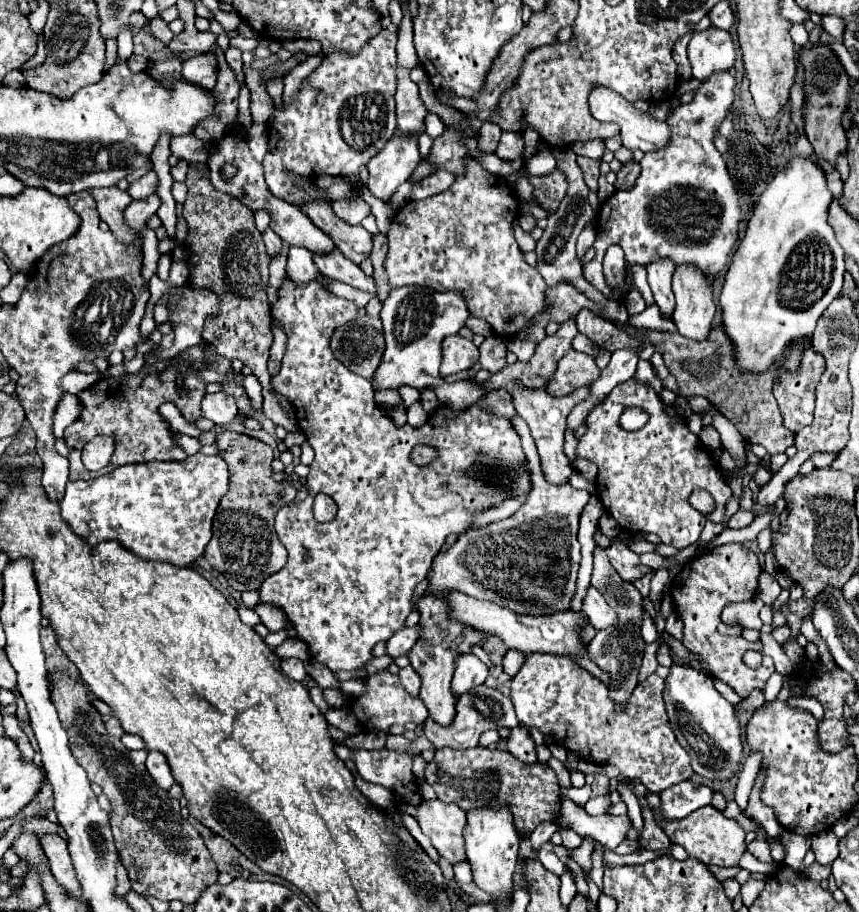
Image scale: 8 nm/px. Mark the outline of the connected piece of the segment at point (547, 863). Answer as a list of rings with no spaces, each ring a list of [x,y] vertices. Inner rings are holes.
[[[544,844],[538,851],[538,857],[547,870],[561,877],[565,871],[565,867],[560,859],[552,852],[553,848],[553,844]]]

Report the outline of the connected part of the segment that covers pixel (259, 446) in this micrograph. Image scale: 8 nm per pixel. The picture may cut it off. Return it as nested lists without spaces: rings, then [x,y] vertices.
[[[222,430],[216,436],[218,456],[228,464],[230,488],[220,500],[214,524],[212,540],[206,546],[204,558],[214,570],[218,570],[230,588],[238,592],[258,590],[262,582],[276,574],[286,564],[286,548],[276,536],[274,516],[276,512],[296,498],[294,486],[282,486],[272,478],[270,462],[274,452],[268,444],[232,430]]]

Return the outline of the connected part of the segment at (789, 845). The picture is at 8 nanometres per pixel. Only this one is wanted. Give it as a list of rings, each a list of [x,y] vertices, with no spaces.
[[[784,832],[782,834],[782,842],[786,846],[786,858],[784,858],[784,864],[792,866],[794,870],[802,872],[804,870],[804,854],[810,850],[810,836],[800,836],[796,832]]]

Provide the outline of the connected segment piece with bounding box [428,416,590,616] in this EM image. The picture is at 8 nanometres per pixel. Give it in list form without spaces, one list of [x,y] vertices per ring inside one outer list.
[[[520,416],[514,418],[514,426],[522,436],[522,448],[528,456],[532,488],[526,504],[506,520],[462,534],[448,550],[434,558],[428,578],[434,594],[454,588],[518,614],[548,616],[550,612],[570,610],[576,594],[576,578],[582,558],[576,536],[580,512],[590,500],[590,492],[576,490],[570,484],[550,484],[544,478],[530,428]]]

